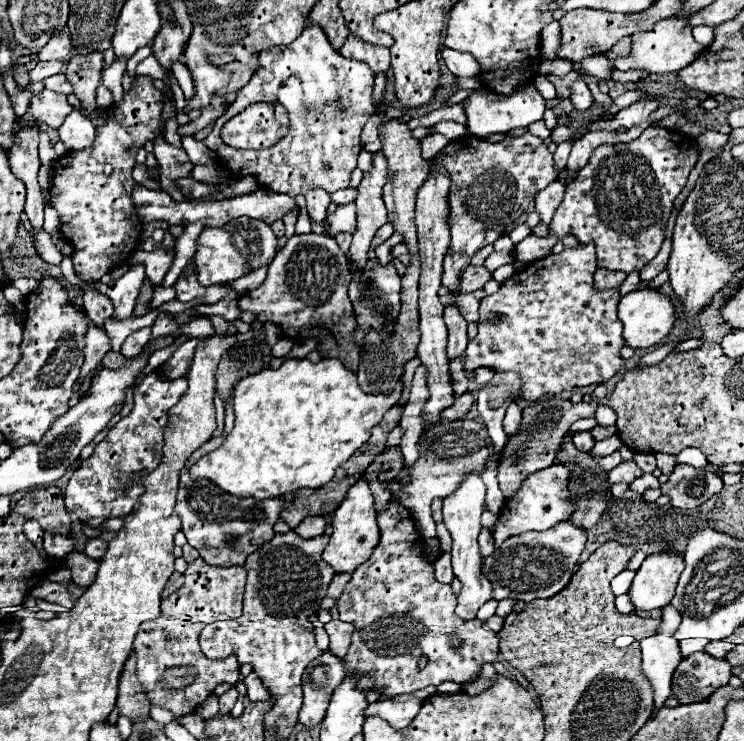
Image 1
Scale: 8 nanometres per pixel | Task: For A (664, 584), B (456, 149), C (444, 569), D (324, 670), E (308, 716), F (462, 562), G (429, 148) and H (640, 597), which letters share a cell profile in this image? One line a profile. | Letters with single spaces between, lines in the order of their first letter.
A H
B
C
D E
F
G

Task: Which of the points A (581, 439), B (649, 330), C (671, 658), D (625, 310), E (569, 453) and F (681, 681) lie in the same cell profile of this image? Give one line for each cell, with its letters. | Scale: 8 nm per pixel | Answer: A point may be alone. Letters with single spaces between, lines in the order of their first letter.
A
B D
C
E
F

